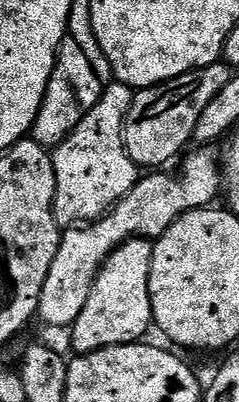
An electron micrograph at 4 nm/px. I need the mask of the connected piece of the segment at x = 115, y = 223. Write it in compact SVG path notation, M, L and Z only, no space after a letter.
M201 146L193 150L197 152L190 151L184 157L184 160L186 159L185 165L182 166L181 173L178 176L168 176L168 171L165 170L157 170L152 174L142 175L138 179L137 185L120 202L113 205L104 216L90 223L68 229L62 235L59 250L55 254L55 262L51 262L51 270L47 270L47 282L43 282L43 290L39 294L39 306L36 315L41 316L42 322L50 324L53 328L72 329L87 302L88 296L91 294L91 286L95 282L102 264L120 244L138 238L156 241L157 237L163 235L185 212L190 212L196 208L210 207L216 201L213 199L220 192L222 195L223 192L223 164L219 156L217 160L217 150L213 146Z

